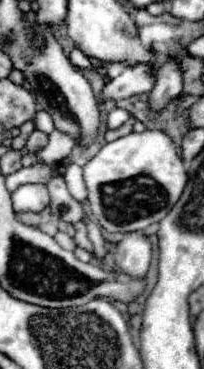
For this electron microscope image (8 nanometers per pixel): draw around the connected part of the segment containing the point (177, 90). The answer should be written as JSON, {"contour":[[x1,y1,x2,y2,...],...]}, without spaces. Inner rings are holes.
{"contour":[[168,59,156,79,154,89,148,95,148,105,152,111,164,109,168,103,176,101,182,93,182,71,178,59]]}

